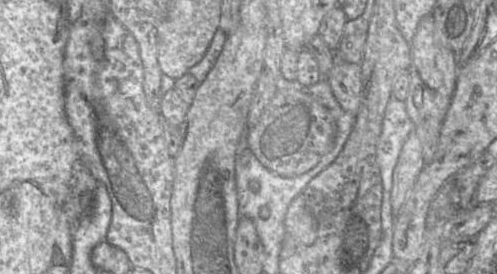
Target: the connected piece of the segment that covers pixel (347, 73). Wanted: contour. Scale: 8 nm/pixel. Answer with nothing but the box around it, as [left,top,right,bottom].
[327,56,363,114]

